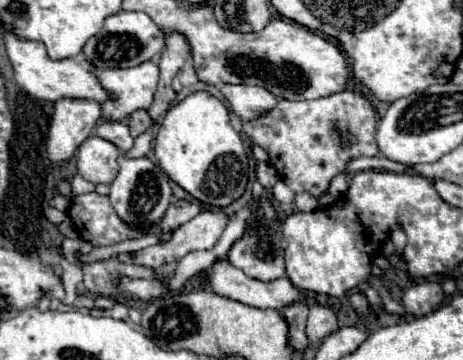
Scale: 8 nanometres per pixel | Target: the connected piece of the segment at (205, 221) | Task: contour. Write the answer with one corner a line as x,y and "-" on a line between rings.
204,211
204,213
198,213
194,219
190,219
188,223
180,225
178,229
174,229
168,241
162,241
158,245
152,245
152,247
134,251
134,253
120,253
116,259
122,261
122,263
126,263
126,265
144,265
144,267
150,267
150,269
158,269
158,267
162,267
166,263
180,261
190,251
212,249
214,243
218,241
218,237
222,235
226,223
228,223
228,217
222,211

